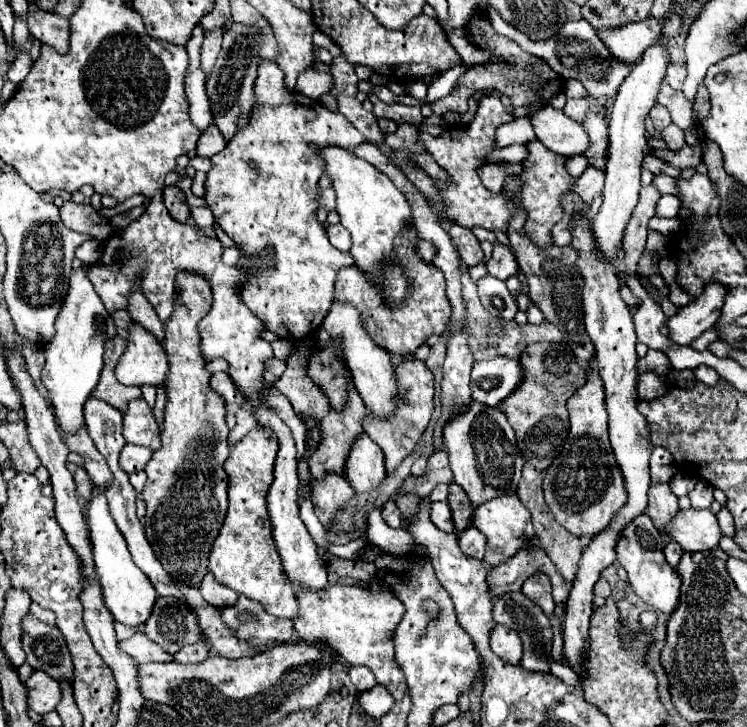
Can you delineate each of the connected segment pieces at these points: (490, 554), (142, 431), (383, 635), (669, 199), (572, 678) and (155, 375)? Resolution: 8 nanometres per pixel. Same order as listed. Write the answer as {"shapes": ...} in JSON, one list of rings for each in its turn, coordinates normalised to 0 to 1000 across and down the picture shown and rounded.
{"shapes":[[[[673,680],[673,682],[665,682],[665,685],[652,688],[644,696],[639,696],[636,707],[633,707],[633,724],[652,737],[649,773],[655,779],[671,776],[679,768],[684,768],[700,751],[700,743],[697,743],[700,737],[708,737],[708,740],[716,737],[708,702],[697,693],[697,688],[692,685],[692,680]]],[[[191,547],[173,556],[173,564],[165,572],[165,600],[170,611],[197,613],[202,619],[210,619],[216,613],[213,586]]],[[[443,803],[432,814],[395,814],[400,842],[392,861],[403,880],[411,886],[438,886],[456,900],[467,913],[489,913],[502,927],[529,963],[537,963],[545,952],[539,922],[529,911],[523,875],[539,850],[539,831],[526,814],[499,814],[481,806]]],[[[888,267],[880,278],[880,286],[877,286],[877,294],[882,300],[904,300],[906,292],[909,292],[909,272],[901,270],[901,267]]],[[[739,909],[736,912],[736,926],[751,933],[754,938],[763,944],[776,942],[775,931],[762,917],[752,916],[751,913]]],[[[186,446],[175,448],[170,481],[162,490],[154,517],[162,528],[170,531],[216,531],[224,517],[224,487],[213,473],[207,473],[207,462],[197,459]]]]}

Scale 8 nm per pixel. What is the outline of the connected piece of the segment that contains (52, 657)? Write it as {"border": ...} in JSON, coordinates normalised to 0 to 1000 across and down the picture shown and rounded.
{"border":[[[44,847],[31,850],[31,894],[36,913],[47,922],[63,924],[76,938],[90,935],[98,941],[98,911],[95,897],[76,861],[58,858]]]}

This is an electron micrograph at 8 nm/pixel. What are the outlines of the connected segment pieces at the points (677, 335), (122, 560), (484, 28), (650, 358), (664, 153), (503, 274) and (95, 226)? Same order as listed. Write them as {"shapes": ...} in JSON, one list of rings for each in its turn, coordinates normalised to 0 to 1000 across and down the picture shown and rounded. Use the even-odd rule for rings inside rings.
{"shapes":[[[[946,391],[946,399],[936,407],[936,413],[914,421],[893,437],[893,451],[896,451],[896,468],[901,473],[925,473],[933,468],[944,454],[952,451],[952,446],[960,443],[968,421],[968,407],[971,396],[965,391]]],[[[127,671],[122,688],[116,691],[114,715],[119,724],[119,743],[124,751],[127,784],[130,784],[135,809],[138,809],[138,825],[141,825],[143,839],[151,845],[154,856],[162,856],[170,861],[191,858],[202,845],[202,836],[210,825],[210,814],[202,806],[202,801],[197,798],[197,792],[178,776],[175,762],[170,757],[170,748],[165,743],[165,735],[159,732],[154,715],[146,707],[143,685],[133,671]]],[[[641,14],[625,33],[622,33],[622,41],[625,41],[625,52],[631,55],[633,63],[644,66],[644,69],[657,69],[660,72],[660,80],[655,88],[641,88],[641,91],[633,91],[631,96],[625,96],[612,118],[606,121],[606,127],[590,138],[585,138],[580,143],[580,154],[585,160],[601,154],[601,151],[609,151],[609,154],[617,154],[622,157],[625,154],[625,138],[628,132],[633,132],[639,124],[668,124],[673,129],[679,129],[684,135],[684,143],[692,149],[692,146],[703,146],[708,151],[719,151],[719,149],[727,149],[735,143],[735,135],[743,132],[748,124],[751,124],[751,110],[748,105],[727,85],[722,83],[719,77],[711,77],[705,72],[700,72],[695,66],[692,58],[676,52],[676,50],[668,50],[660,39],[657,39],[657,30],[655,25],[649,22],[647,14]]],[[[869,480],[865,490],[855,495],[854,510],[876,510],[878,514],[893,519],[896,508],[898,510],[900,503],[894,491],[885,483]]],[[[914,201],[909,209],[898,209],[896,204],[890,204],[890,206],[877,206],[871,212],[880,217],[888,217],[890,223],[896,223],[906,231],[933,228],[938,223],[938,201]]],[[[668,333],[660,338],[660,349],[649,360],[649,369],[652,369],[652,377],[655,380],[665,380],[668,385],[679,385],[681,380],[692,377],[689,352],[681,347],[681,341],[676,341]]],[[[92,275],[82,283],[79,297],[92,316],[116,322],[130,330],[143,330],[143,325],[149,325],[151,319],[146,303],[135,300],[130,289],[119,281],[100,281],[98,275]]]]}

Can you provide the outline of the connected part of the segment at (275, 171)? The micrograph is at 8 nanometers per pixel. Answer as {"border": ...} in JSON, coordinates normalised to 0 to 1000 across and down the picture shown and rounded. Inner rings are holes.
{"border":[[[349,85],[349,88],[347,88],[347,105],[344,105],[344,113],[341,113],[341,129],[344,129],[344,143],[341,143],[341,149],[339,149],[339,160],[336,160],[333,173],[331,173],[328,179],[320,179],[320,182],[312,187],[312,193],[304,195],[301,206],[293,209],[293,212],[288,212],[288,215],[282,217],[285,231],[277,237],[277,248],[274,248],[274,278],[277,278],[277,283],[285,289],[288,305],[296,311],[296,316],[299,316],[312,333],[323,336],[325,344],[328,344],[328,347],[323,347],[323,358],[320,358],[320,369],[325,369],[325,371],[333,377],[333,388],[331,388],[328,396],[325,396],[325,415],[355,443],[355,451],[357,451],[357,454],[371,457],[379,468],[387,468],[387,470],[390,470],[390,468],[406,465],[406,462],[411,462],[411,459],[416,459],[416,457],[424,454],[424,448],[432,443],[432,437],[438,435],[438,429],[440,429],[440,424],[443,424],[443,418],[446,418],[446,388],[448,388],[448,380],[451,380],[454,369],[459,369],[459,366],[473,366],[473,355],[470,355],[467,347],[454,347],[454,344],[448,344],[448,341],[440,336],[440,330],[438,330],[438,325],[435,325],[435,314],[432,314],[432,311],[424,305],[424,300],[422,300],[422,297],[424,297],[424,275],[416,275],[416,272],[408,267],[406,250],[414,250],[416,259],[424,261],[424,250],[427,250],[430,239],[435,237],[435,220],[432,220],[432,215],[427,212],[427,206],[440,204],[440,201],[451,201],[451,204],[459,204],[459,206],[473,209],[481,198],[486,198],[486,195],[491,195],[491,193],[489,193],[489,187],[486,187],[462,160],[456,160],[454,154],[440,154],[427,138],[403,132],[403,129],[398,129],[398,127],[390,129],[390,127],[382,121],[382,116],[379,116],[379,99],[373,96],[373,91],[371,91],[368,85]],[[333,223],[341,223],[341,226],[344,226],[344,234],[336,234],[336,231],[333,231]]]}

